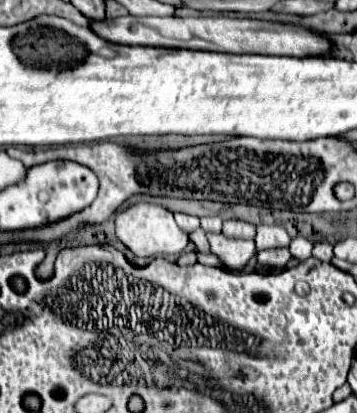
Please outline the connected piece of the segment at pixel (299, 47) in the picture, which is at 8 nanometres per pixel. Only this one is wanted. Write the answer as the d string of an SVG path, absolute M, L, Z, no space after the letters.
M118 17L92 21L90 29L108 39L108 43L138 45L138 47L168 47L168 49L192 49L192 51L216 51L216 53L258 53L258 55L288 55L288 57L316 57L330 51L330 41L316 31L284 25L272 21L254 19L230 19L230 17Z

